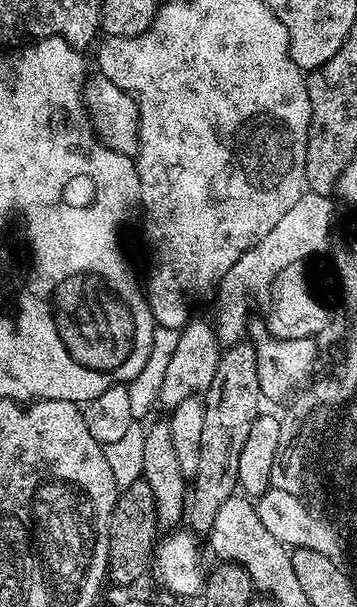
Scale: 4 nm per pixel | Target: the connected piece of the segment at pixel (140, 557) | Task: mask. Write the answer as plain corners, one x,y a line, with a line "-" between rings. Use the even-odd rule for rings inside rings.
142,478
133,486
122,489
115,497
113,514
109,522
109,558
107,575
110,583
135,584
152,567
153,549
157,544
155,534
160,533
153,491

